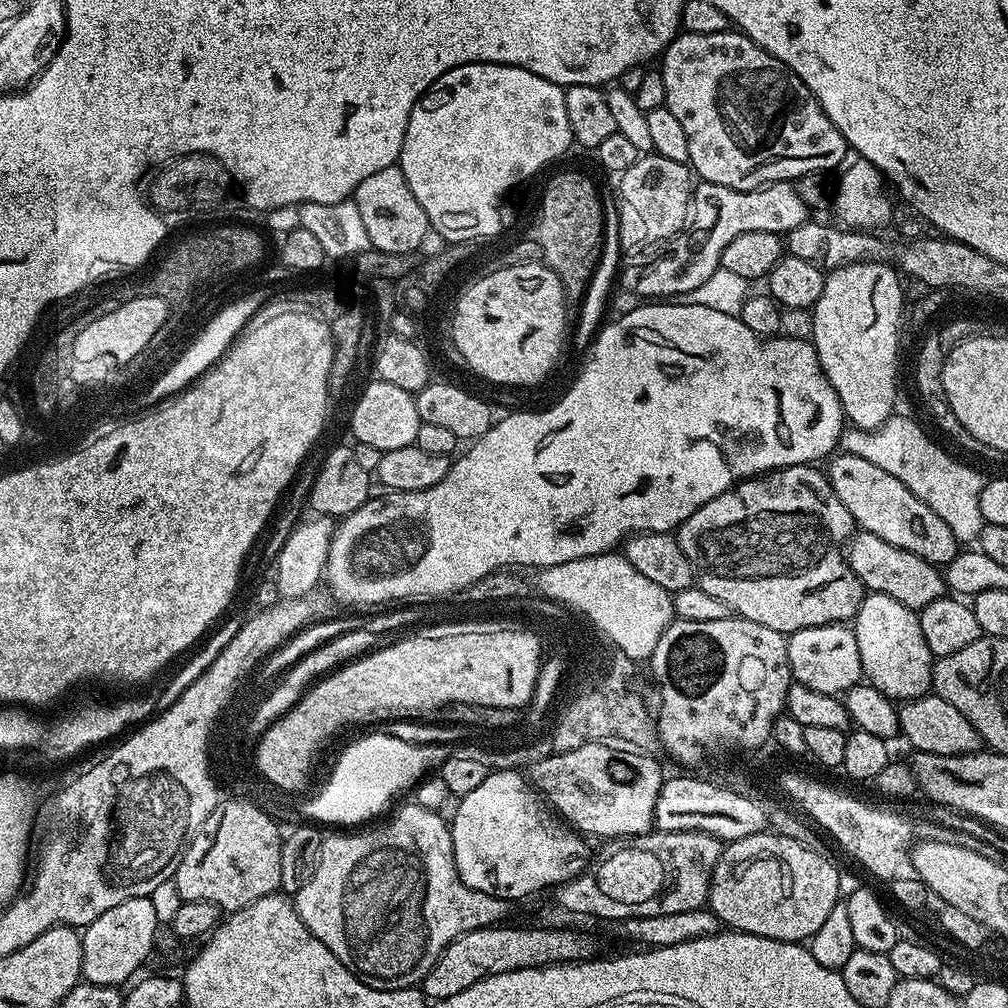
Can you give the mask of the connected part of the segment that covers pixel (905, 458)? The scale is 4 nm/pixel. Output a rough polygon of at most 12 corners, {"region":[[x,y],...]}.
{"region":[[910,417],[845,427],[841,453],[894,474],[979,541],[986,483]]}

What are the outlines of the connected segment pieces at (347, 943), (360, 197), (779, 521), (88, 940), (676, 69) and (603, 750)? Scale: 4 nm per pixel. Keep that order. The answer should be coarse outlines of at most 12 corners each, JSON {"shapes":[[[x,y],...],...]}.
{"shapes":[[[440,812],[325,835],[296,912],[366,986],[417,987],[509,901]],[[399,166],[356,187],[372,248],[416,254],[424,213]],[[819,467],[741,480],[678,529],[695,583],[791,634],[851,621],[854,521]],[[130,898],[83,929],[82,976],[124,986],[157,943],[156,908]],[[681,31],[664,107],[701,181],[845,163],[814,94],[743,32]],[[612,742],[533,763],[532,787],[585,837],[653,831],[666,776]]]}

